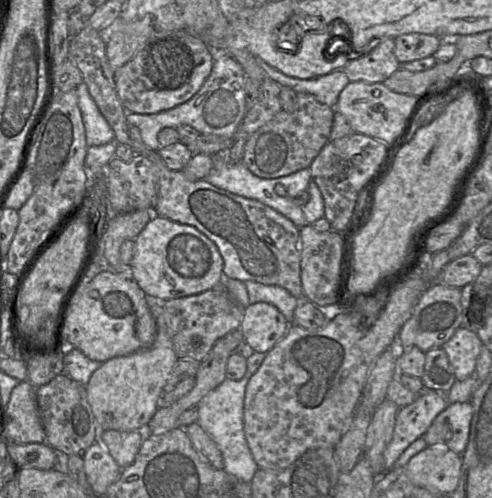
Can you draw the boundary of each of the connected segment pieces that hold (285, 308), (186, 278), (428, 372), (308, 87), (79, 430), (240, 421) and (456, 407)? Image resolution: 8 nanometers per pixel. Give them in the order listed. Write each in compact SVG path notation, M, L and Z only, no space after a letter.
M246 281L244 284L248 291L250 304L270 303L278 308L287 321L293 323L294 311L299 299L294 297L287 289L278 285L265 285L254 281Z
M153 215L134 242L132 277L146 295L165 301L203 293L222 282L224 261L218 247L191 225Z
M442 347L432 348L425 352L425 366L421 380L425 389L445 393L456 381L448 356Z
M258 59L258 62L268 78L292 88L296 93L311 94L332 108L336 106L340 93L350 82L344 70L336 70L316 78L299 79L283 74L261 59Z
M61 373L47 384L36 388L36 399L46 442L58 454L83 456L100 433L87 399L86 386Z
M255 352L247 359L247 370L240 380L225 379L198 403L199 425L210 435L223 457L223 470L237 480L251 482L259 466L249 449L244 433L244 398L251 376L259 369L266 354Z
M471 401L448 402L447 407L434 419L422 437L428 446L444 444L462 456L468 443L472 415Z

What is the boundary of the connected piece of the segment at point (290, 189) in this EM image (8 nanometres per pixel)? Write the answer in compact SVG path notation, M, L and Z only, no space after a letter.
M223 149L210 156L212 156L213 168L204 178L207 182L230 193L257 200L278 211L299 228L308 224L302 207L295 205L292 199L308 189L312 179L310 166L286 176L264 179L254 175L243 162L233 163L230 160L230 149Z

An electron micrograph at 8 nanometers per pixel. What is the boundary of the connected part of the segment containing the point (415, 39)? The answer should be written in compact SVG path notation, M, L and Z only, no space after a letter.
M421 33L403 34L394 39L395 56L400 63L426 58L435 54L442 39Z

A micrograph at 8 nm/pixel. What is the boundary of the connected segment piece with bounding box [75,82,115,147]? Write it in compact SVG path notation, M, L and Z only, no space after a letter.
M84 82L80 83L75 90L85 127L87 146L100 146L114 141L114 131L90 95L87 85Z

